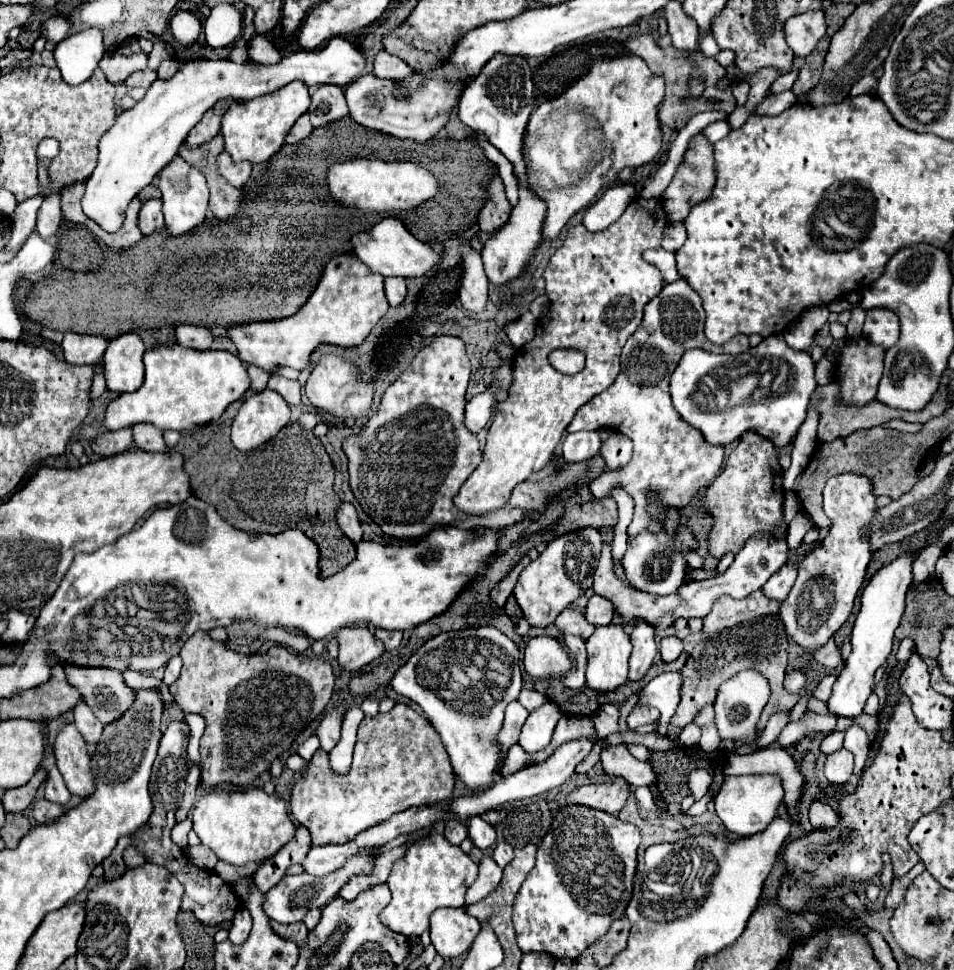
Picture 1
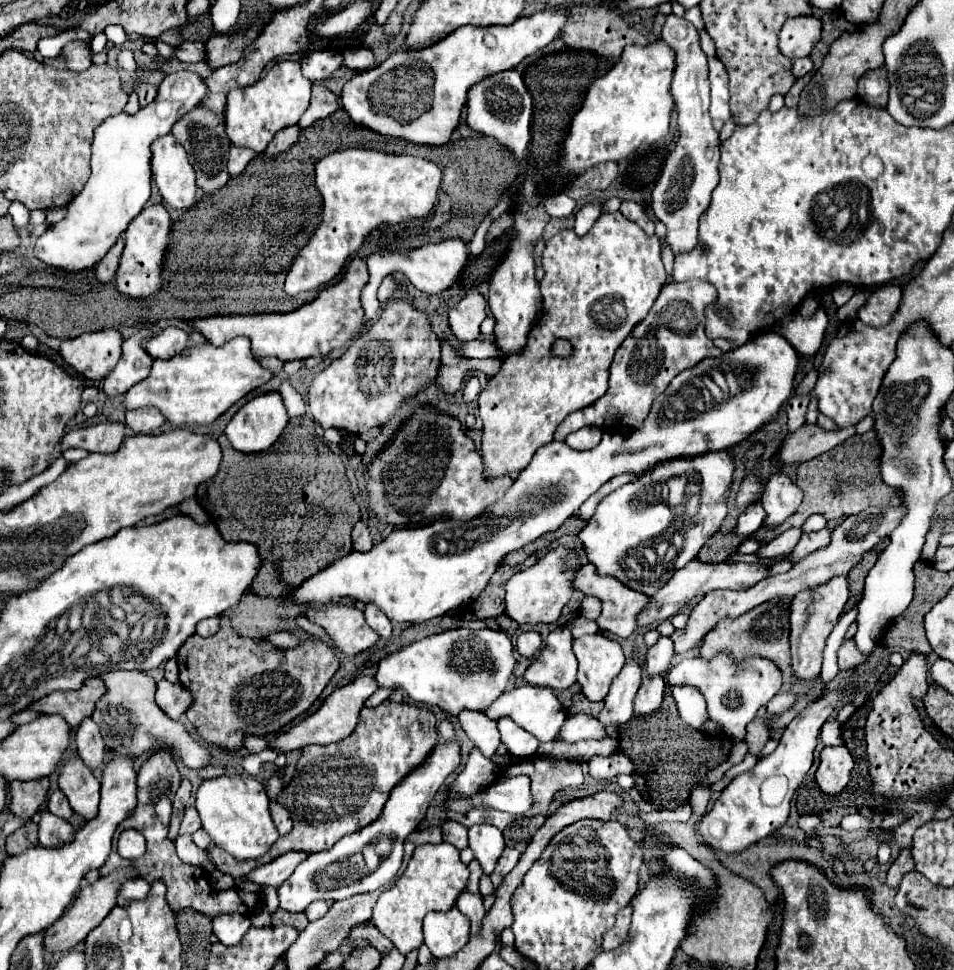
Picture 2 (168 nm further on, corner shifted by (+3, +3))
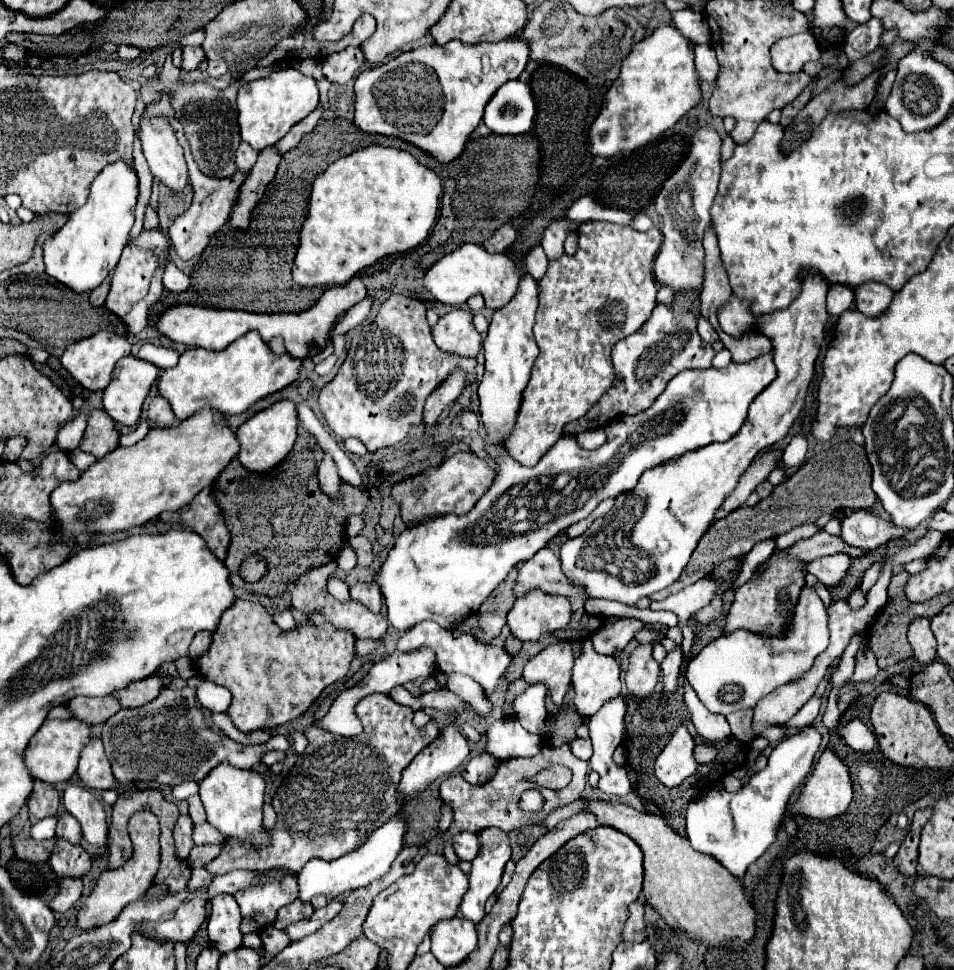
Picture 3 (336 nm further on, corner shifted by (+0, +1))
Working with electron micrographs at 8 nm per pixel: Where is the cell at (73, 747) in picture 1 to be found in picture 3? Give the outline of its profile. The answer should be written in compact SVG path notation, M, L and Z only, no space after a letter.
M69 784L63 792L63 806L69 814L73 814L81 828L83 838L99 848L107 846L107 818L101 800L83 786Z

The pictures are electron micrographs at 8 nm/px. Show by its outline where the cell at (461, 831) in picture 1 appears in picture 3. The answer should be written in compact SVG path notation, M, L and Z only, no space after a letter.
M457 832L453 836L453 850L457 852L457 856L461 860L473 860L479 852L479 842L477 842L477 834L471 832Z

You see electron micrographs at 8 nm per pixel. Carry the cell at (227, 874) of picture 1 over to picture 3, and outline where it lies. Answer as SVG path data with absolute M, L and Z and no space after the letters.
M369 694L357 704L357 716L363 722L363 732L355 738L349 738L349 742L341 744L339 736L331 736L329 732L323 732L321 728L307 726L305 736L309 740L305 752L297 758L295 766L291 768L289 776L283 780L279 786L277 794L273 796L273 808L277 812L277 826L271 830L271 844L269 848L261 850L259 854L237 840L225 840L223 852L213 858L205 870L215 876L215 874L227 874L231 870L255 870L255 872L265 872L271 868L285 868L291 874L297 874L307 860L311 858L323 858L323 860L335 860L359 844L365 842L365 838L385 824L387 818L391 818L399 804L397 804L397 784L401 778L401 772L411 764L411 760L425 748L429 746L437 736L439 728L435 718L429 720L427 726L415 728L413 726L413 710L407 706L401 706L393 702L387 694Z

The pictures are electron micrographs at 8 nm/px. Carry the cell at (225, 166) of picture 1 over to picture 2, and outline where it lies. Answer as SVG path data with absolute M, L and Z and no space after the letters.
M232 146L232 148L230 148L230 156L228 156L228 170L230 170L230 174L232 174L232 176L234 176L234 174L240 174L254 156L256 156L254 150Z

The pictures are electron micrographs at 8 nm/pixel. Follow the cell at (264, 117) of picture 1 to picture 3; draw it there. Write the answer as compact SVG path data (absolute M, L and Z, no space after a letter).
M295 68L277 70L271 72L267 78L247 82L239 88L237 94L237 110L239 110L237 120L241 128L241 138L257 152L267 146L275 146L291 130L291 126L303 120L309 112L313 112L317 104L319 92L315 80L301 74Z

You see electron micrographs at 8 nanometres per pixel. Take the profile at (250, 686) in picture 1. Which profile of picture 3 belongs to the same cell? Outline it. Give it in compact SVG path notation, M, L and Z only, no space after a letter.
M237 600L229 610L223 612L217 630L213 632L213 642L209 650L193 660L193 668L199 676L225 686L233 694L233 702L227 708L227 716L241 732L265 730L301 716L317 696L333 682L343 678L355 656L355 638L347 630L335 628L321 616L313 616L307 624L299 624L289 632L279 630L271 616L263 610L259 602Z

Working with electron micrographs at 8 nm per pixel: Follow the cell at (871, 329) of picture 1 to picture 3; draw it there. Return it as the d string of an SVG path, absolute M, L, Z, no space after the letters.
M867 282L863 286L857 286L853 288L853 292L855 292L857 310L869 318L881 316L881 312L885 312L885 308L891 304L895 296L891 288L885 288L885 284L877 282Z

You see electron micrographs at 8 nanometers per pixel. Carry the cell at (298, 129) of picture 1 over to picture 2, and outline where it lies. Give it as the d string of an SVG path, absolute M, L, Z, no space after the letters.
M290 126L290 128L280 130L280 132L276 134L276 138L268 144L268 148L264 150L264 154L266 154L266 156L276 156L276 154L280 154L280 152L286 152L286 150L298 140L298 136L300 136L300 130L298 130L296 126Z

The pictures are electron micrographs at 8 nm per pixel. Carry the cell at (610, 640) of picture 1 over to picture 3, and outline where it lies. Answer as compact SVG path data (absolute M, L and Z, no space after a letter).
M583 640L581 654L573 666L575 708L581 716L591 718L605 700L621 694L621 666L615 656L595 652L591 640Z

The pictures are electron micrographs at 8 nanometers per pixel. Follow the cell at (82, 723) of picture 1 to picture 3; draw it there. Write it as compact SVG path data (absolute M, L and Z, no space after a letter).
M99 738L89 740L89 744L83 748L77 768L79 778L85 782L87 788L93 790L107 790L113 786L115 778L111 774L111 764L105 756L103 742Z

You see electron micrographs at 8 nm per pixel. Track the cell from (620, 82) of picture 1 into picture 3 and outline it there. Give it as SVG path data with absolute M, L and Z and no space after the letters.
M667 24L659 26L651 36L647 36L645 40L633 46L631 54L623 60L619 78L607 90L603 106L589 130L591 154L593 156L615 156L617 152L645 146L649 140L657 138L667 128L671 128L681 116L685 116L699 102L699 98L701 98L701 90L699 90L699 76L697 76L695 62L693 62L691 42L677 28L667 26Z

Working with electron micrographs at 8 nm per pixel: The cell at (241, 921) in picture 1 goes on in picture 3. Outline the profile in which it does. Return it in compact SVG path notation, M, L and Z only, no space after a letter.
M231 894L213 896L209 916L209 940L219 952L231 952L241 946L241 914Z

